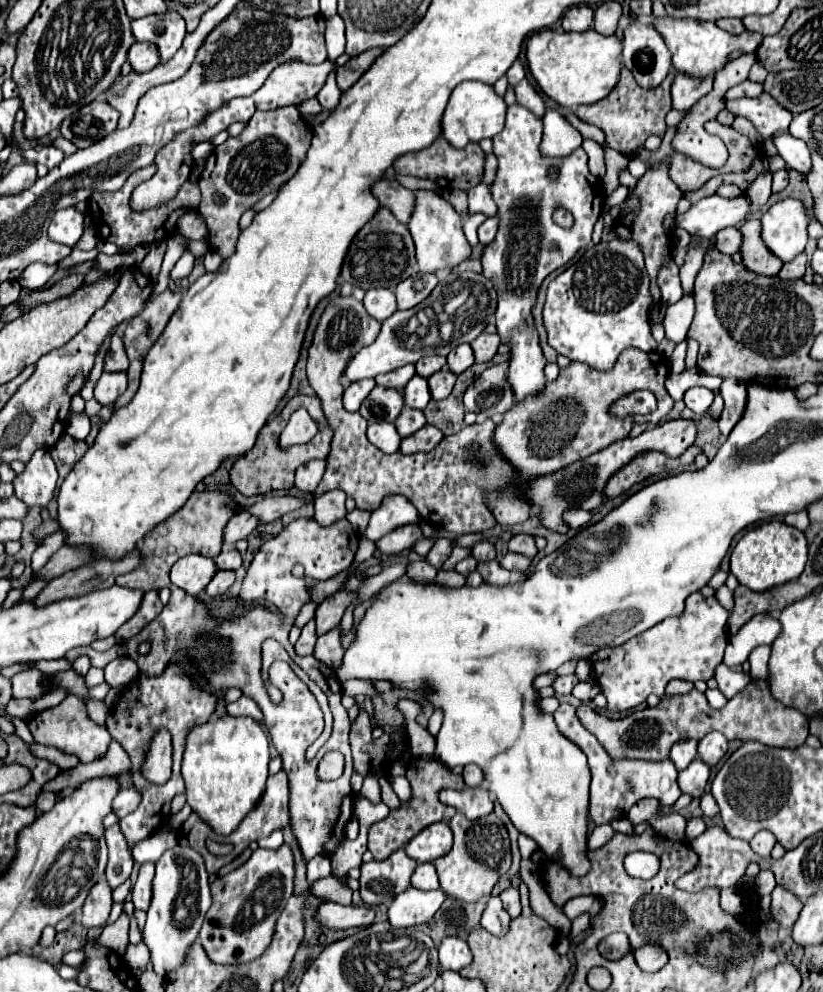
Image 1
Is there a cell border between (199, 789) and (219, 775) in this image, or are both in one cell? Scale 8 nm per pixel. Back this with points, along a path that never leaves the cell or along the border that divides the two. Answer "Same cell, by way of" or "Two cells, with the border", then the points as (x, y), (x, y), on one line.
Same cell, by way of (199, 770)

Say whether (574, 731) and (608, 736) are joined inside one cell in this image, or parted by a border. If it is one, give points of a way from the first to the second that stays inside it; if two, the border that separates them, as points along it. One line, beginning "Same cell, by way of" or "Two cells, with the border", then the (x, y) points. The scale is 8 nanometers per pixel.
Two cells, with the border (576, 706), (576, 714), (579, 721), (587, 731), (595, 735), (603, 749), (610, 754), (611, 759), (663, 761), (663, 759), (669, 758)

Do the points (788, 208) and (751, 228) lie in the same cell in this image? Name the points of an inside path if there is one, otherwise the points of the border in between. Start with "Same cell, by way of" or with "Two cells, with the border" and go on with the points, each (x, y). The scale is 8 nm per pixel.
Two cells, with the border (760, 218), (762, 238), (765, 245), (767, 245), (768, 250), (772, 251), (772, 254), (776, 255), (776, 258), (781, 259), (783, 262)

